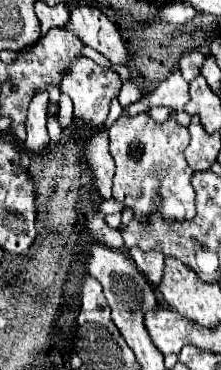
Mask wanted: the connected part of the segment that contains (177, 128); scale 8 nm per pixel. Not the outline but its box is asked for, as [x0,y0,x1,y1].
[109,80,195,220]

